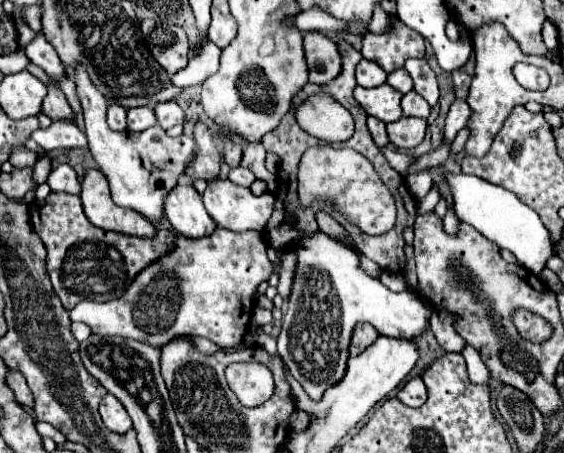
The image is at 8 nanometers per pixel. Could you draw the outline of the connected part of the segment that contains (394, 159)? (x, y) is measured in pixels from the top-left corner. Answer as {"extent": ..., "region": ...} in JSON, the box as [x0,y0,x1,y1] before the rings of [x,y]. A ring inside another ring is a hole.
{"extent":[380,146,414,174],"region":[[[385,146],[380,148],[381,152],[384,156],[386,156],[386,160],[388,160],[388,164],[396,170],[396,172],[400,172],[400,174],[404,174],[406,170],[408,170],[408,166],[410,166],[410,162],[414,160],[414,158],[410,158],[410,156],[406,156],[406,154],[400,154],[400,152],[396,152],[396,150],[390,149],[391,147]]]}

